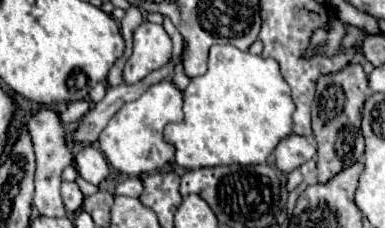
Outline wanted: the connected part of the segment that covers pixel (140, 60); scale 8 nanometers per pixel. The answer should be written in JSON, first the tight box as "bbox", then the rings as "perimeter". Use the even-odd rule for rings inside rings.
{"bbox":[124,22,172,84],"perimeter":[[[142,22],[134,32],[134,52],[124,66],[124,82],[134,84],[152,70],[168,64],[172,56],[172,40],[160,24]]]}

